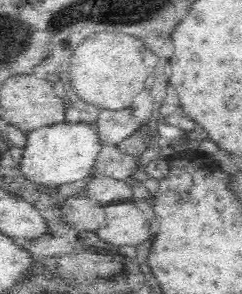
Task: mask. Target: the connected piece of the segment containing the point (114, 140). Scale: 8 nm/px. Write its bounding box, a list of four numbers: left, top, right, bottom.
[95,107,139,144]

